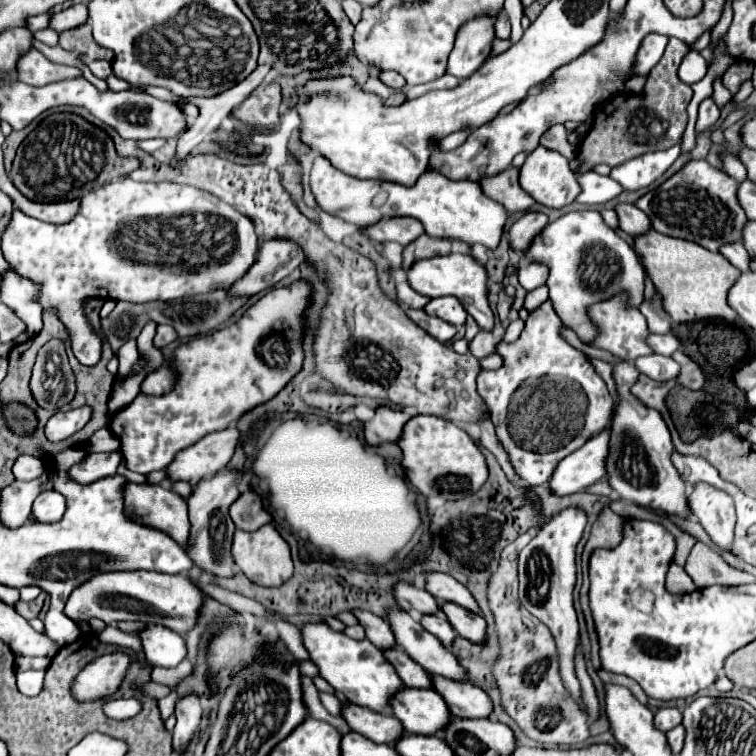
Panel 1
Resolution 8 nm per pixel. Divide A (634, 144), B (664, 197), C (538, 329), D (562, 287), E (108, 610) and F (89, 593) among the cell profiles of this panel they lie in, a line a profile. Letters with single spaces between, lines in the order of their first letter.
A
B
C
D
E F

